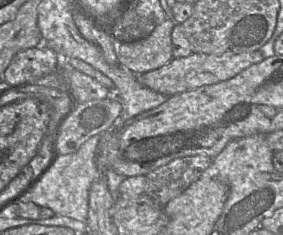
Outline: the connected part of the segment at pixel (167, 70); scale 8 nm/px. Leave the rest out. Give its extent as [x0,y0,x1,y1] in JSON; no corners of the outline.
[137,50,263,97]

